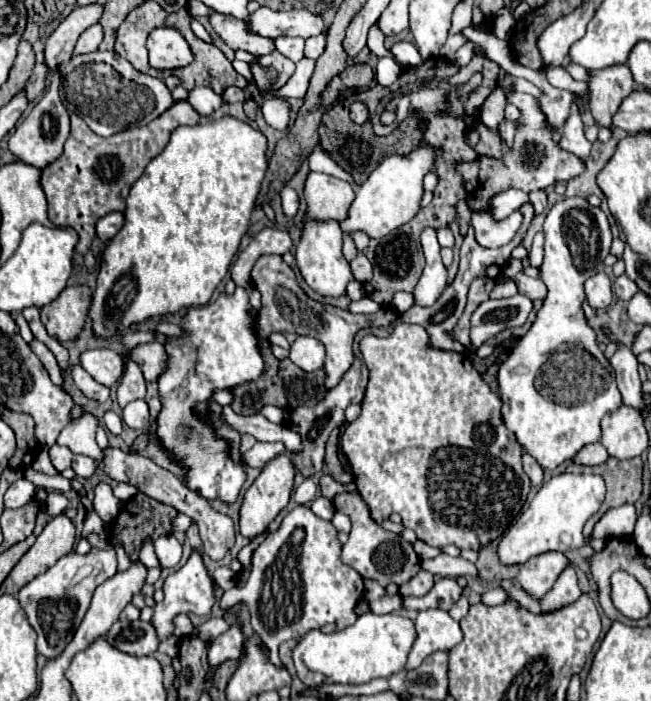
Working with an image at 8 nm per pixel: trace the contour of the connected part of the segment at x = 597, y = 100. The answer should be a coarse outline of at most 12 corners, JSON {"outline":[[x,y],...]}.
{"outline":[[591,70],[591,114],[611,130],[623,98],[633,92],[631,70]]}

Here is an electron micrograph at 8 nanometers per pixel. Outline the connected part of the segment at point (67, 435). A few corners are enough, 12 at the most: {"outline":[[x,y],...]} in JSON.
{"outline":[[83,414],[61,430],[57,444],[97,462],[105,456],[95,442],[99,420]]}

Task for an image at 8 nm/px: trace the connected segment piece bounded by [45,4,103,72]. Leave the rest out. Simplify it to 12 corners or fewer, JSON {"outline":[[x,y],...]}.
{"outline":[[77,6],[45,42],[45,66],[59,70],[101,6]]}

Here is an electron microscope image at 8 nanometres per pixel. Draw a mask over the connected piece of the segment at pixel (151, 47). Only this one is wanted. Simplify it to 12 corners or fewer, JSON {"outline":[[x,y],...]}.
{"outline":[[157,28],[147,40],[157,70],[187,66],[189,44],[173,28]]}

